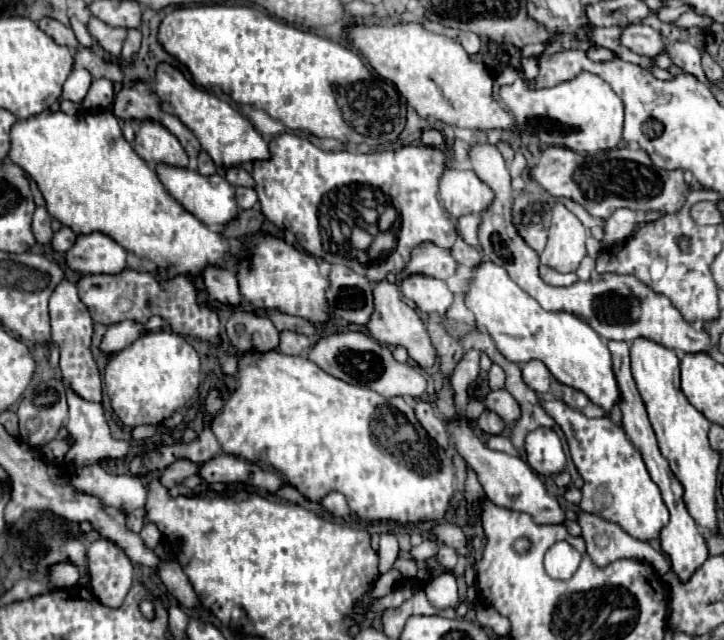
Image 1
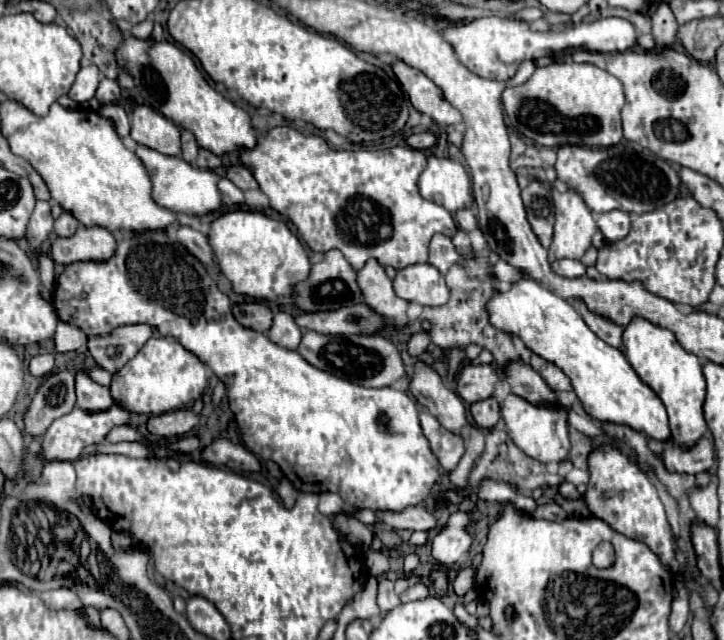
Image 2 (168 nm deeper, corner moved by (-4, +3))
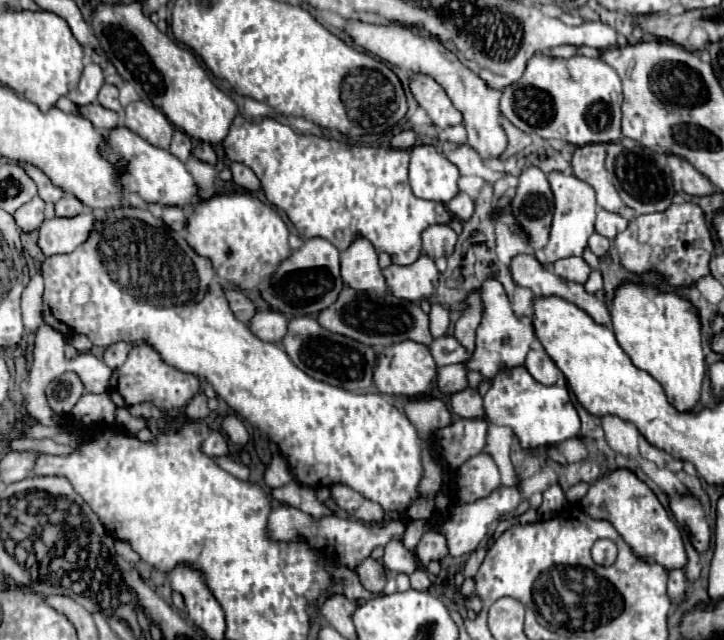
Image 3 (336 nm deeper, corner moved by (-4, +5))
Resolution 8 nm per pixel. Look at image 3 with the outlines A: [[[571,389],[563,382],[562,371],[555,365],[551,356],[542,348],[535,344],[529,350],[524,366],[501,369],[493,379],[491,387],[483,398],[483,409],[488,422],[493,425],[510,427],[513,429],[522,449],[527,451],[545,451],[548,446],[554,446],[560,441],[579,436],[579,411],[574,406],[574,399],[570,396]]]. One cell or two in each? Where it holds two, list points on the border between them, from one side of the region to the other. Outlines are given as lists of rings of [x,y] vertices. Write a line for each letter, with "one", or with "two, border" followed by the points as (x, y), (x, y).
A: two, border (524, 365), (528, 372), (543, 384), (563, 382)

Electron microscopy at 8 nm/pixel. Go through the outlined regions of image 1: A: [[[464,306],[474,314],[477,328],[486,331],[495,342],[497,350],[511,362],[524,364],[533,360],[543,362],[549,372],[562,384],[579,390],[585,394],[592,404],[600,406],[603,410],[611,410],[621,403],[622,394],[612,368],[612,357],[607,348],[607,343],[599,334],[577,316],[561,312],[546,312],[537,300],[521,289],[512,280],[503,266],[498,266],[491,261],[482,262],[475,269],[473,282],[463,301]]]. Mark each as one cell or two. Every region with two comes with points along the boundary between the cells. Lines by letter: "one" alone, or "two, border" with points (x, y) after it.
A: one

